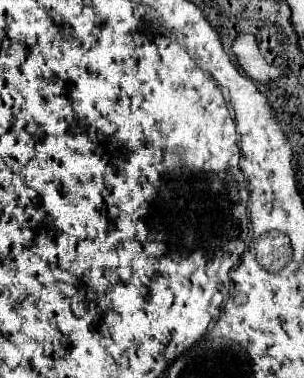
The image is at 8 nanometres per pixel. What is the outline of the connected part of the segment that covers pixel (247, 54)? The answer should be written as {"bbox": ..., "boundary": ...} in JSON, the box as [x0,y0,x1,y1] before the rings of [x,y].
{"bbox":[233,36,285,82],"boundary":[[[239,36],[233,44],[233,52],[243,70],[257,82],[277,80],[285,74],[283,66],[271,66],[261,60],[261,54],[257,54],[257,40],[253,36]]]}

